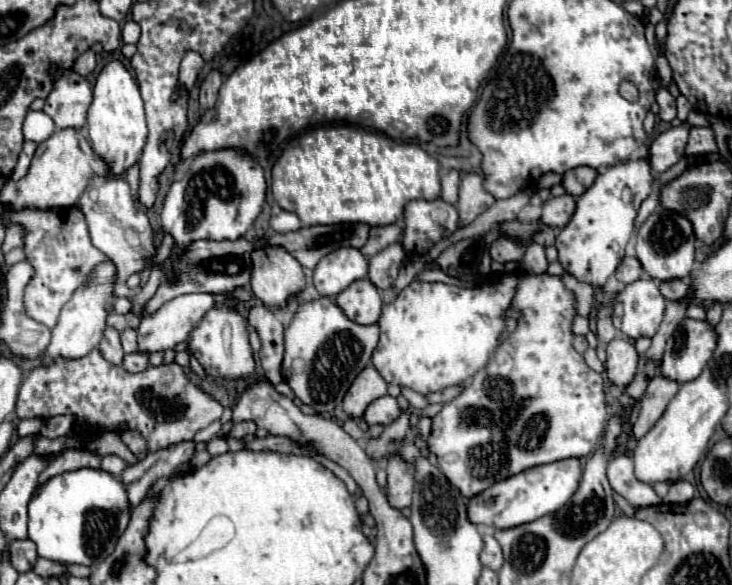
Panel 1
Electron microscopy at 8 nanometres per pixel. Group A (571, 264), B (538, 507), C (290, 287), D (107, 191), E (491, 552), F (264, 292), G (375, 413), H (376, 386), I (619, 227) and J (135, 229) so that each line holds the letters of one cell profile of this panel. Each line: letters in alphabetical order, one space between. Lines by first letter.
A I
B
C F
D J
E
G
H

